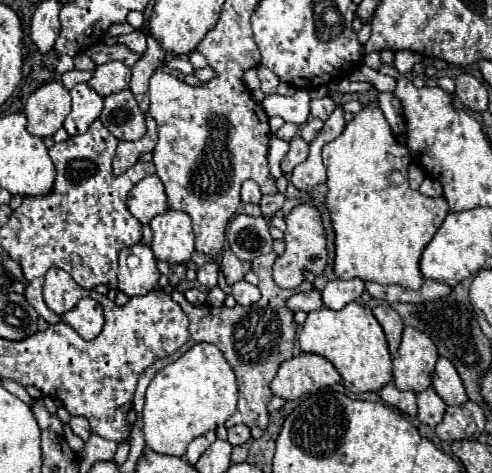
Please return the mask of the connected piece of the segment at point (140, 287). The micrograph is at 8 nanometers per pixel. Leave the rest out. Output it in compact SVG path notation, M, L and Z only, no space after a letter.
M135 243L119 251L117 279L119 291L123 291L125 295L143 297L151 293L153 289L157 289L159 277L161 273L157 269L157 259L149 245Z

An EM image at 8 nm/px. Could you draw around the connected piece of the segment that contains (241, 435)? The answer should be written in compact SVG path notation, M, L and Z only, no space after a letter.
M235 425L235 427L229 429L227 441L231 445L243 445L243 443L249 441L249 437L251 437L251 433L249 433L249 427L247 425Z

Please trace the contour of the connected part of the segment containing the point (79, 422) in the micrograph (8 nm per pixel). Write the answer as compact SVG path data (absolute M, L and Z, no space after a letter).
M71 417L69 427L71 427L71 431L73 431L77 437L81 437L83 441L87 441L87 439L89 439L89 435L91 435L89 421L87 421L87 419L83 419L83 417Z

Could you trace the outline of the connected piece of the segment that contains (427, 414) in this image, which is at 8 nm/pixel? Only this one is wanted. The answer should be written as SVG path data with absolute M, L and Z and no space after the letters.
M433 387L417 393L417 407L419 407L419 413L417 413L417 419L429 427L437 427L445 415L445 409L447 405L443 403L443 399L435 393Z

